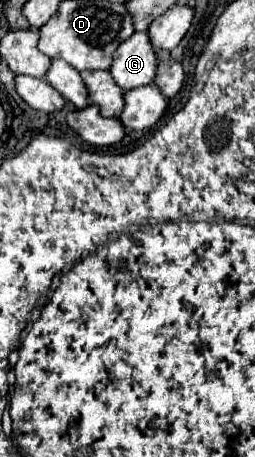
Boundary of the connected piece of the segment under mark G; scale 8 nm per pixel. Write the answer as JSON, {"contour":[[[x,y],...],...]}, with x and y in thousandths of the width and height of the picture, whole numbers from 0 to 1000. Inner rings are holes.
{"contour":[[[533,68],[510,85],[463,98],[431,160],[486,199],[588,186],[604,177],[612,116],[573,68]]]}

